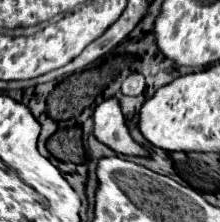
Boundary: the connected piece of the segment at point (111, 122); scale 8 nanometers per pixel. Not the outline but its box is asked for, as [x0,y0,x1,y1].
[93,98,149,158]

